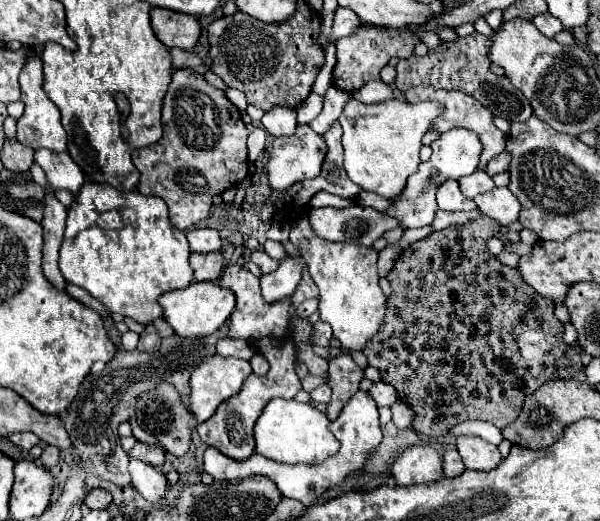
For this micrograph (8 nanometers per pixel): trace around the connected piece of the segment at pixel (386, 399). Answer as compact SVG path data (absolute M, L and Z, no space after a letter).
M374 383L370 389L368 389L368 395L374 399L374 403L378 407L390 407L398 395L396 395L396 389L388 383Z

